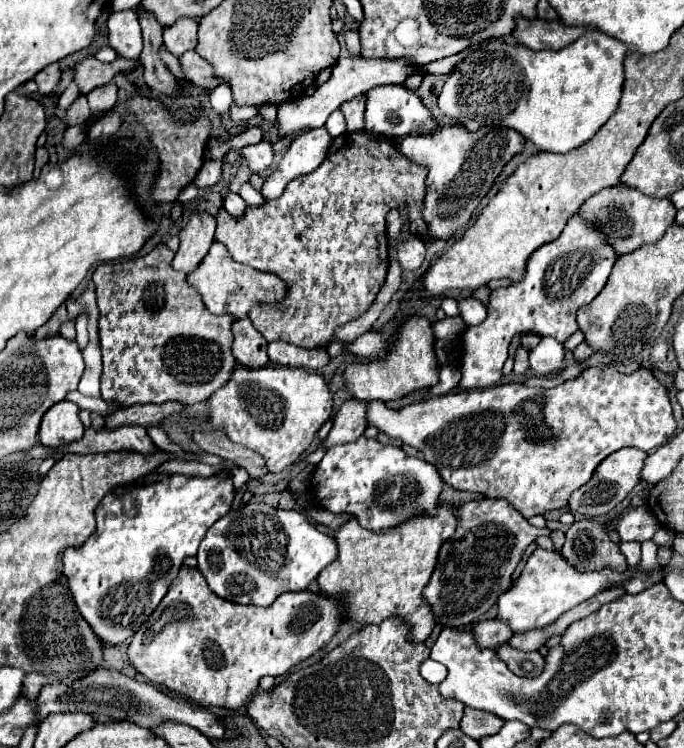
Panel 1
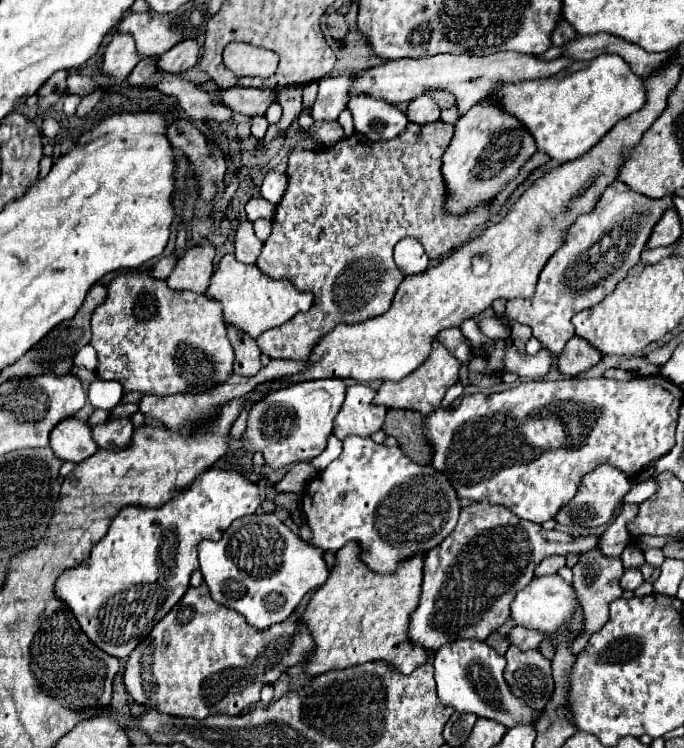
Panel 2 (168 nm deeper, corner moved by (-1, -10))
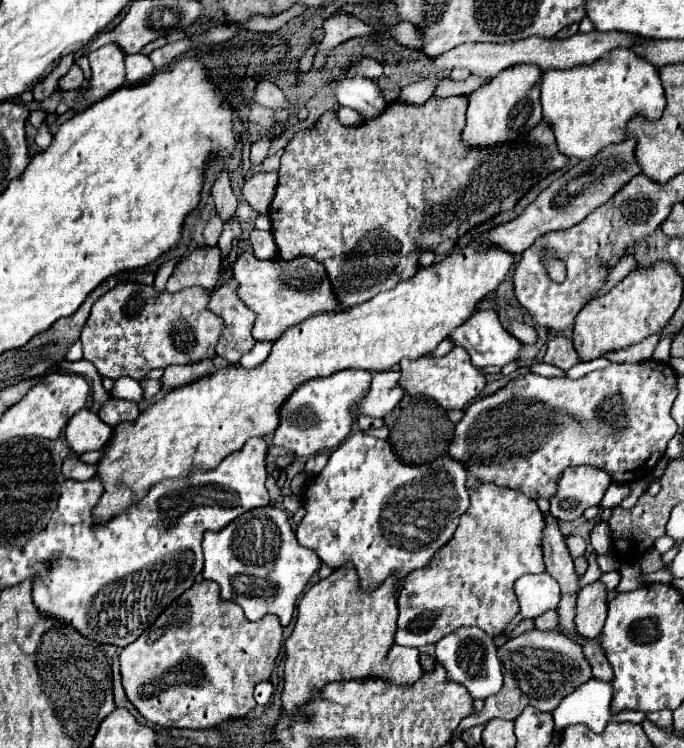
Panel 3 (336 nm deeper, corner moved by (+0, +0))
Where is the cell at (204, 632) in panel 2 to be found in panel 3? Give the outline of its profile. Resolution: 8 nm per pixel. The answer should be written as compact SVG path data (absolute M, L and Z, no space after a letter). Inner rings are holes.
M203 579L201 583L193 583L193 587L175 599L145 633L121 651L119 661L125 695L137 711L155 725L211 729L225 719L247 715L257 705L253 689L259 681L271 677L281 639L283 627L277 617L267 615L255 623L249 621L237 603L225 601L217 593L217 583Z

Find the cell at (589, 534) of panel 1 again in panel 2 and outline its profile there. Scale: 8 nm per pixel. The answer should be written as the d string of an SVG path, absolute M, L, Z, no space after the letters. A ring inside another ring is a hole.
M592 549L592 551L586 551L582 553L578 565L572 569L574 571L574 591L584 607L584 633L586 635L592 635L594 631L600 631L608 619L608 607L614 599L618 599L622 595L622 587L620 587L620 577L624 573L624 567L622 567L622 561L618 559L610 559L610 557L604 557L600 551Z

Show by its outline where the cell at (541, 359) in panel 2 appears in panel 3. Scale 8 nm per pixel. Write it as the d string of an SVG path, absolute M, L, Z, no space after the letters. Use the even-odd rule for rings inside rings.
M477 311L469 321L459 325L451 339L467 349L475 367L497 365L503 367L507 363L517 361L521 353L521 343L503 329L495 311Z

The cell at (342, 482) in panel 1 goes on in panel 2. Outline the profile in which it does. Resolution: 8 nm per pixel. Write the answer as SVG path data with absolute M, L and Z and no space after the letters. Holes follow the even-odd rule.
M346 437L344 449L302 495L302 511L312 531L310 545L336 553L348 541L358 543L360 559L374 573L394 573L414 553L428 553L456 527L460 499L440 471L420 467L400 447L374 443L370 437Z

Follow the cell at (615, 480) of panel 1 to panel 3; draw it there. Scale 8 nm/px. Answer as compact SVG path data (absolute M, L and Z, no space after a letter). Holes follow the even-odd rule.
M579 465L565 469L561 475L559 493L551 501L551 515L559 521L573 521L589 507L599 507L607 487L613 483L613 475L605 469Z

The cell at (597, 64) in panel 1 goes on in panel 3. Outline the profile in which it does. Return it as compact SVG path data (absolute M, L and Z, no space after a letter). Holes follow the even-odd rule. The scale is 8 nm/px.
M617 47L591 65L573 69L549 69L541 75L543 121L551 127L563 155L587 159L611 143L625 141L629 117L643 113L657 119L665 109L665 95L657 69L631 49Z

